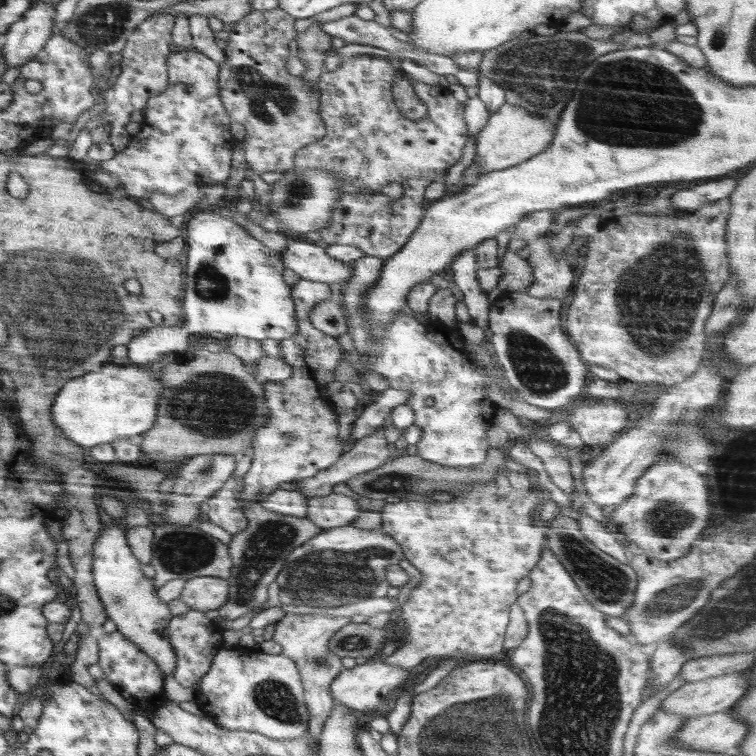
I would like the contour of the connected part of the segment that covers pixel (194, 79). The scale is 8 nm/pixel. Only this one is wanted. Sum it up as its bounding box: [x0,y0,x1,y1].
[96,47,239,197]

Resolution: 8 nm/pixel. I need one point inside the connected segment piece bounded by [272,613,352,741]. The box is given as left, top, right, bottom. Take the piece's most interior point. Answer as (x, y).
(304, 638)

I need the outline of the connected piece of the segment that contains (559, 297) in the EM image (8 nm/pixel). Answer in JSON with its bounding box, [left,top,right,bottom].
[526,234,574,304]

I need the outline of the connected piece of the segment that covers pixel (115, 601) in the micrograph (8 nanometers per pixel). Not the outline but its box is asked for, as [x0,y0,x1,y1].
[92,521,176,676]

